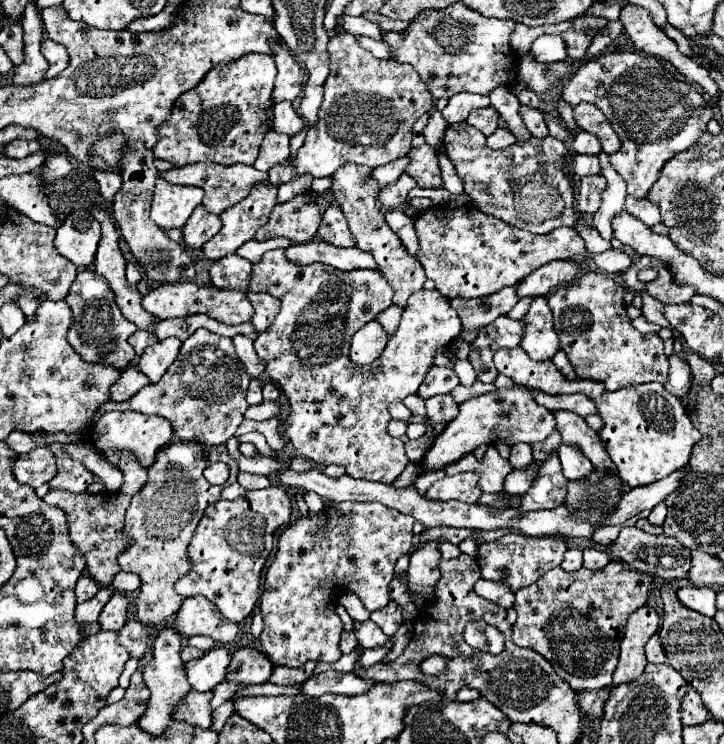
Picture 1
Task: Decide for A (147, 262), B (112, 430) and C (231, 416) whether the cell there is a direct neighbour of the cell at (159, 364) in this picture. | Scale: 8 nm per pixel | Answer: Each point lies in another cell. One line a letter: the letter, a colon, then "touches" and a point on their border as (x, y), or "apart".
A: apart
B: apart
C: touches (170, 365)

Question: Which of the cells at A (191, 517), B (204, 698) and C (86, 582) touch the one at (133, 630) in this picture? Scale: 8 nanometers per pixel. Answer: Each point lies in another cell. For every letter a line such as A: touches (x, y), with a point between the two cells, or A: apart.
A: touches (141, 621)
B: apart
C: apart

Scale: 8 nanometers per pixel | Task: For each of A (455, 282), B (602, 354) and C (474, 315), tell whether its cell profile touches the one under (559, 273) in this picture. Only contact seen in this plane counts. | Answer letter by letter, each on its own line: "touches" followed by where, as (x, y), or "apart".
A: touches (547, 263)
B: touches (570, 282)
C: touches (517, 293)

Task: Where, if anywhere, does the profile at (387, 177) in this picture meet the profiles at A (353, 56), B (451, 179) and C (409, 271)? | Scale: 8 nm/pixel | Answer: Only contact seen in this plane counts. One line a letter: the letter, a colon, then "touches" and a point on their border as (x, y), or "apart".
A: touches (389, 161)
B: apart
C: touches (373, 180)

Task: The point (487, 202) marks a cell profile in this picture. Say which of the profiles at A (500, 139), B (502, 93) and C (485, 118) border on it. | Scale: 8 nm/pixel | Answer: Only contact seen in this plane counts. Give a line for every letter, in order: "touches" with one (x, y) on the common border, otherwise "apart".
A: touches (497, 149)
B: touches (524, 141)
C: touches (476, 128)

